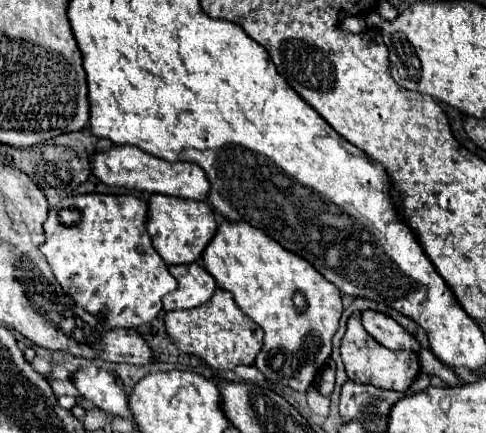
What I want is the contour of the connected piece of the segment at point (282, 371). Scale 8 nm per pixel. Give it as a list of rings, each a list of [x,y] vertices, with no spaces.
[[[222,221],[216,237],[204,249],[202,265],[216,279],[220,289],[232,293],[240,311],[244,311],[244,315],[264,329],[264,347],[256,357],[256,367],[266,375],[266,379],[276,385],[292,387],[294,391],[308,391],[314,385],[320,367],[332,353],[332,337],[338,331],[338,321],[342,315],[340,291],[336,291],[336,287],[332,287],[332,283],[328,283],[322,275],[316,275],[316,271],[312,271],[304,259],[284,251],[280,243],[268,239],[268,235],[248,227],[246,223]]]

